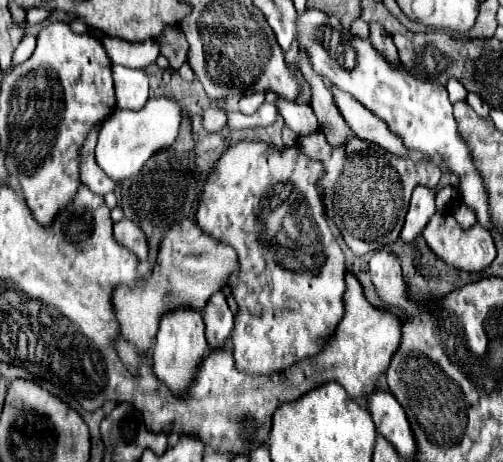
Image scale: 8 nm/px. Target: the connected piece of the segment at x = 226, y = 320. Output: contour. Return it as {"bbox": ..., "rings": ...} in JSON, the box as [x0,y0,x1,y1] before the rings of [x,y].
{"bbox":[202,292,234,350],"rings":[[[222,292],[210,296],[206,308],[202,310],[202,318],[204,318],[206,340],[210,344],[210,350],[222,348],[228,342],[230,332],[234,328],[234,314],[230,312]]]}

